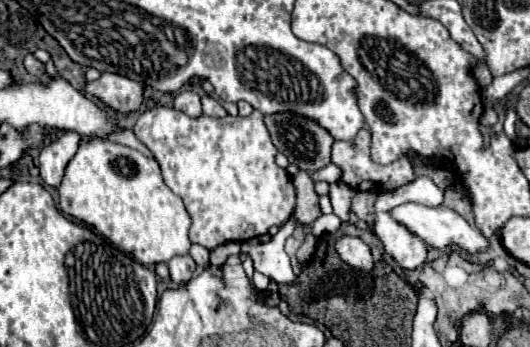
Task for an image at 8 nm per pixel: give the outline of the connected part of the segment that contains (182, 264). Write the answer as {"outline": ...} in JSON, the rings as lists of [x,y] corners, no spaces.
{"outline":[[[174,256],[168,262],[168,270],[170,270],[172,282],[176,284],[188,282],[192,278],[192,272],[196,272],[196,262],[190,256]]]}

